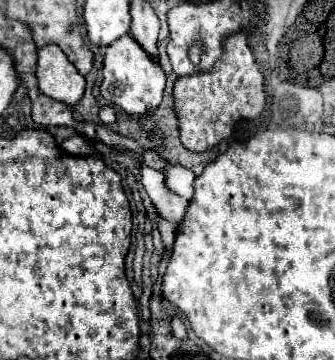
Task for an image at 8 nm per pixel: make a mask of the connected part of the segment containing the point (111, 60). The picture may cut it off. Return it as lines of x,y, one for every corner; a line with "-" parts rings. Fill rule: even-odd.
122,35
120,39
106,47
102,77
104,77
100,85
102,97
108,99
110,105
122,109
128,115
144,115
150,109
156,109
162,101
166,75
160,63
150,53
146,53
144,47
130,35

